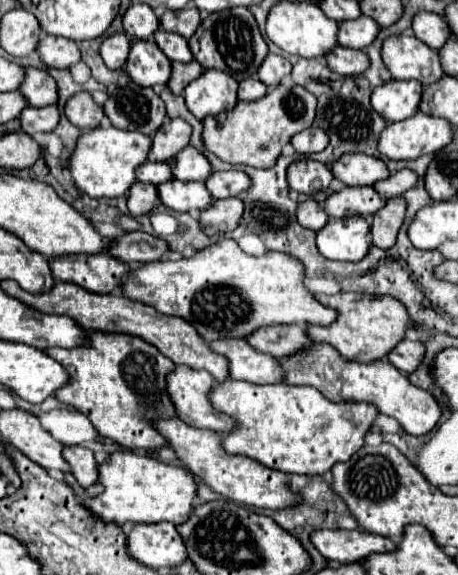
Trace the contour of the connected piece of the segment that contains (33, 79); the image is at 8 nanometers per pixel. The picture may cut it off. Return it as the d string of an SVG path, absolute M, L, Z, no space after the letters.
M26 68L26 80L22 82L20 90L30 102L30 106L40 108L58 104L58 84L46 70Z

